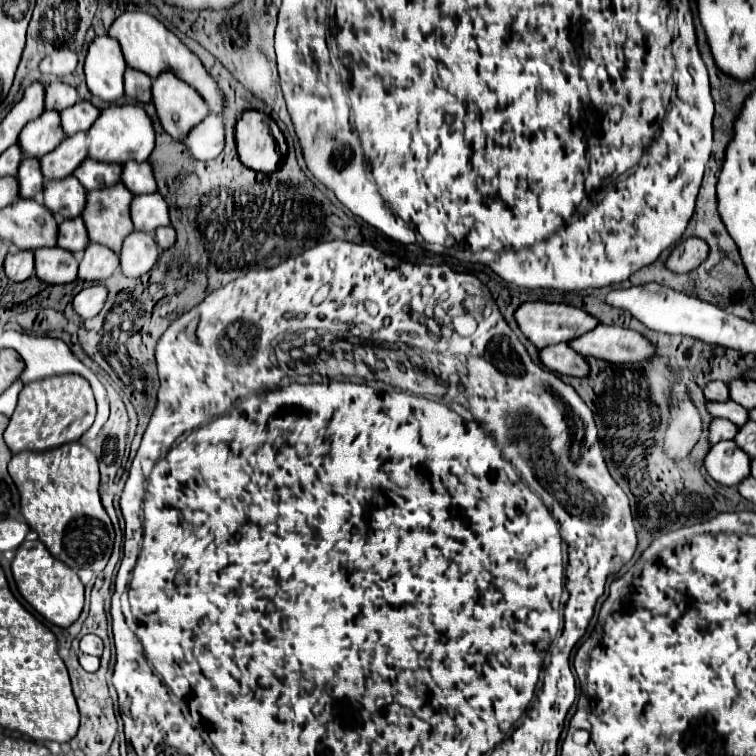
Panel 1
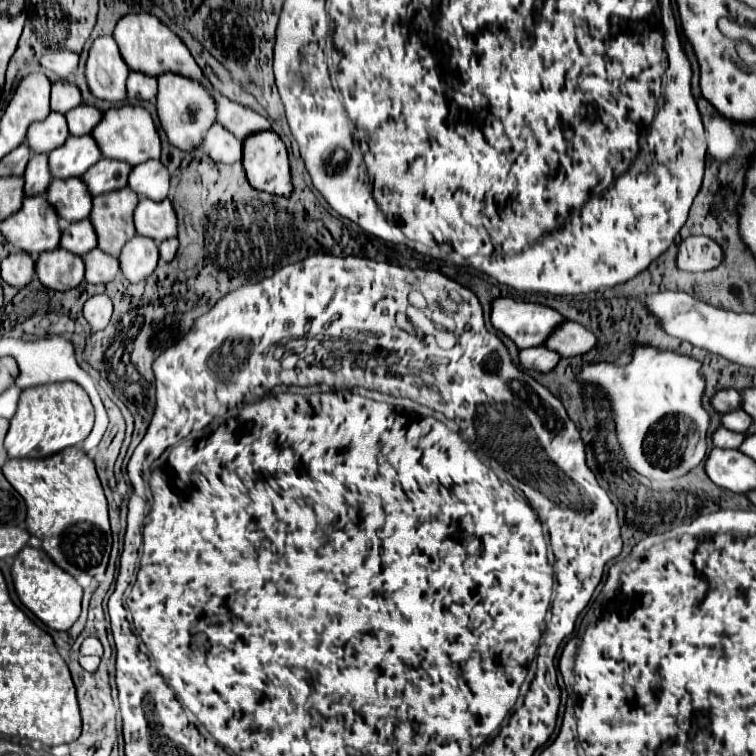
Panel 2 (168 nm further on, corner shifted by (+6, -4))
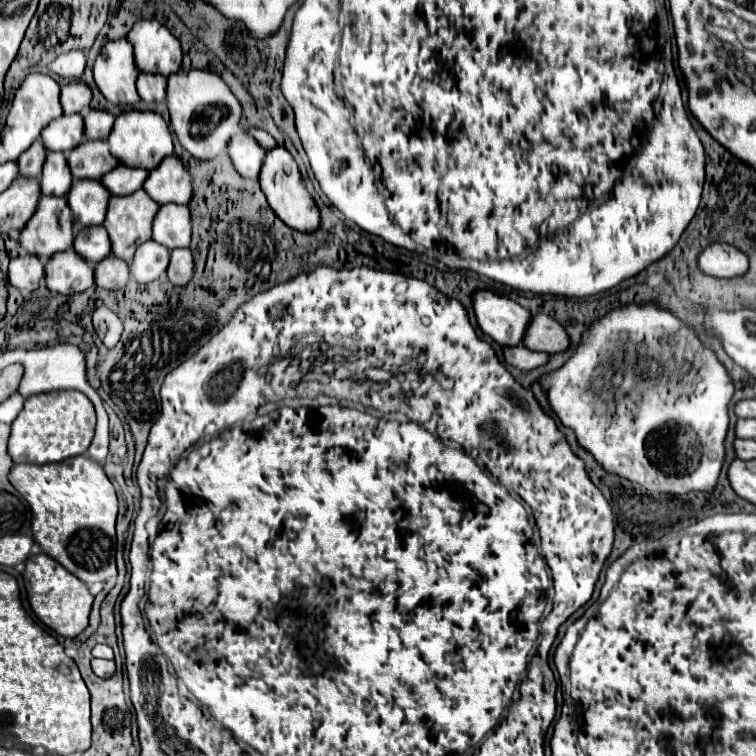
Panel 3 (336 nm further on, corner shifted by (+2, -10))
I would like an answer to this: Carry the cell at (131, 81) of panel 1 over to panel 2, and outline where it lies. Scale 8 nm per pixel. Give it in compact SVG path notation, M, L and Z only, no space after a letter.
M130 72L128 76L128 100L154 100L156 98L156 78Z

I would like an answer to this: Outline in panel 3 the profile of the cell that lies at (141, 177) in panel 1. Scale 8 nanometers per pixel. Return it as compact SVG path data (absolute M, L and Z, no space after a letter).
M178 154L166 156L166 160L162 160L154 172L150 172L148 180L144 182L144 190L158 204L188 204L190 196L194 196L194 190L186 162Z

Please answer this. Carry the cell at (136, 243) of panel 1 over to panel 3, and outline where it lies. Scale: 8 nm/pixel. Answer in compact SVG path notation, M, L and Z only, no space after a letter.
M148 240L138 246L134 260L130 264L130 272L140 284L148 284L158 280L160 274L166 272L168 262L170 262L170 250L158 244L156 240Z

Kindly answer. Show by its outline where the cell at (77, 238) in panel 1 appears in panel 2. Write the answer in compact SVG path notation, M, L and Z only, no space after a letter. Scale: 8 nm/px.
M86 218L86 220L80 220L80 222L72 222L62 232L60 246L64 250L70 250L72 254L78 254L78 256L84 256L92 248L96 248L96 234L94 234L90 220Z

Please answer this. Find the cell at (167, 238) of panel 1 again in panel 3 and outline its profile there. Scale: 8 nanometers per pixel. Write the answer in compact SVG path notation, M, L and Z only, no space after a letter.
M190 248L172 250L172 260L168 266L168 278L174 286L186 286L194 274L194 258Z

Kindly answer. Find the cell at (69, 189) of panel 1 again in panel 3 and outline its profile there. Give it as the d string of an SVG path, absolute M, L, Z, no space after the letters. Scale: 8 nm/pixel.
M76 180L68 192L68 202L74 214L74 222L84 226L102 224L106 218L110 192L102 188L100 180Z

